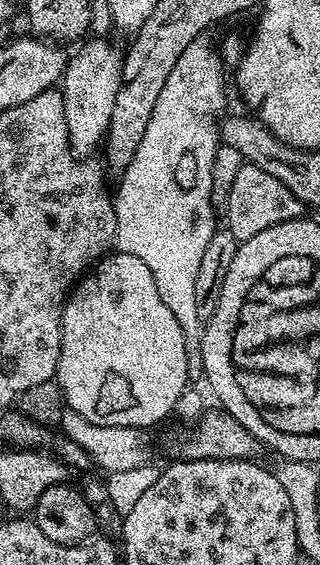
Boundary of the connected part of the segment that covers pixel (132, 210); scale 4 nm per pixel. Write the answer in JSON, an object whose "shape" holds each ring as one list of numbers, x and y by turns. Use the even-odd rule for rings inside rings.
{"shape":[[203,36,192,40,192,44,188,44,188,48,184,48,184,52,180,56,180,60,176,60,176,64,172,68,172,72,168,72,168,80,164,84,164,92,160,92,160,96,156,100,156,108,152,108,152,120,148,120,148,128,144,128,144,140,140,140,140,148,136,148,136,156,132,156,132,164,128,164,128,168,121,171,120,178,122,183,119,184,118,190,113,195,114,211,116,212,116,236,114,237,114,246,119,254,131,254,132,256,140,256,140,260,144,260,144,264,152,272,152,280,156,280,156,292,160,292,160,300,164,300,165,306,172,311,172,316,176,316,176,324,180,324,180,332,184,334,186,341,186,352,188,362,188,372,190,373,189,381,192,383,192,389,195,390,205,399,209,399,212,395,212,384,208,384,206,374,202,370,202,331,204,329,203,319,198,317,196,312,196,276,200,273,200,259,204,256,204,247,207,246,208,240,212,240,216,229,214,223,214,213,216,207,212,200,212,160,216,160,216,152,220,145,218,137,218,122,214,114,221,115,223,113,222,105,226,102,226,94,222,89,225,88,226,82,228,86,228,78,222,75,222,66,224,67,224,59,220,53,219,47,214,46,209,42,209,37]]}

